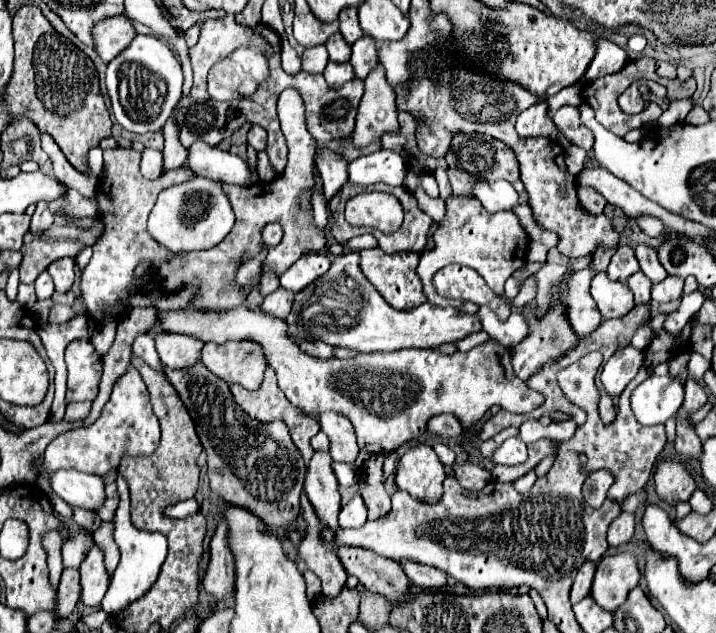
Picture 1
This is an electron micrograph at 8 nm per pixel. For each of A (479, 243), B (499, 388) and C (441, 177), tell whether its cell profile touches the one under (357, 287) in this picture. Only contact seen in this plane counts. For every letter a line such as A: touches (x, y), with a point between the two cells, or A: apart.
A: touches (451, 306)
B: touches (398, 350)
C: apart

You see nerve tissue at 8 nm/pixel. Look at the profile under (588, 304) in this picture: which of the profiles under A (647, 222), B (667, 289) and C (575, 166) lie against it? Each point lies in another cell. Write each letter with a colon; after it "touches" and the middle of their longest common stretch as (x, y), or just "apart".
A: apart
B: apart
C: apart

